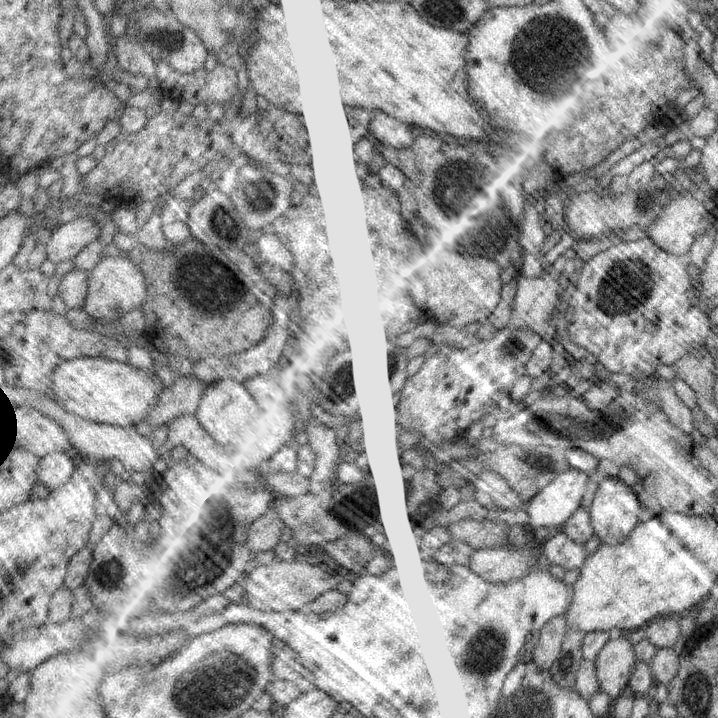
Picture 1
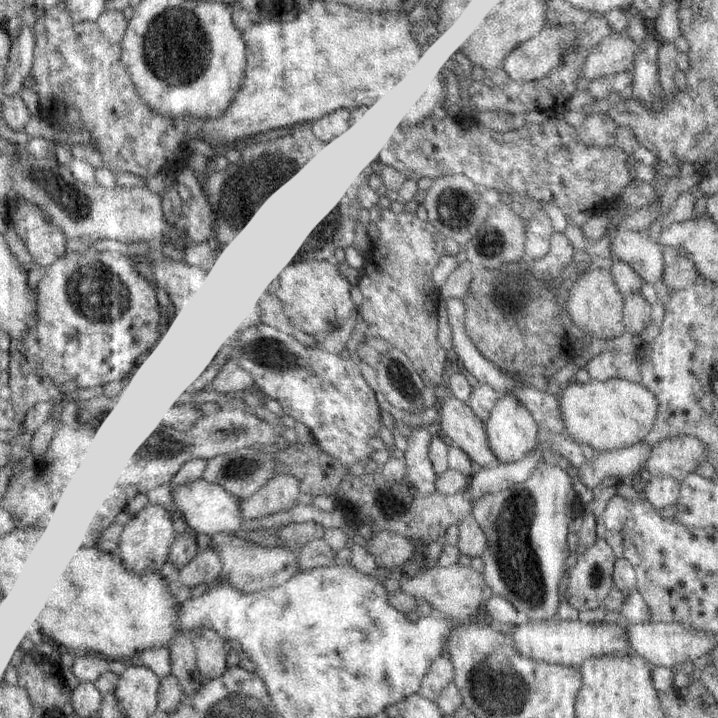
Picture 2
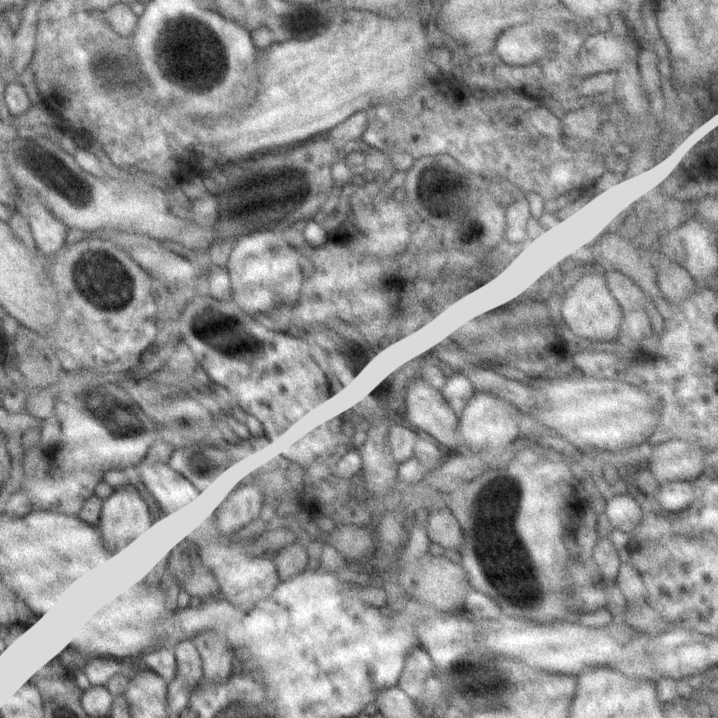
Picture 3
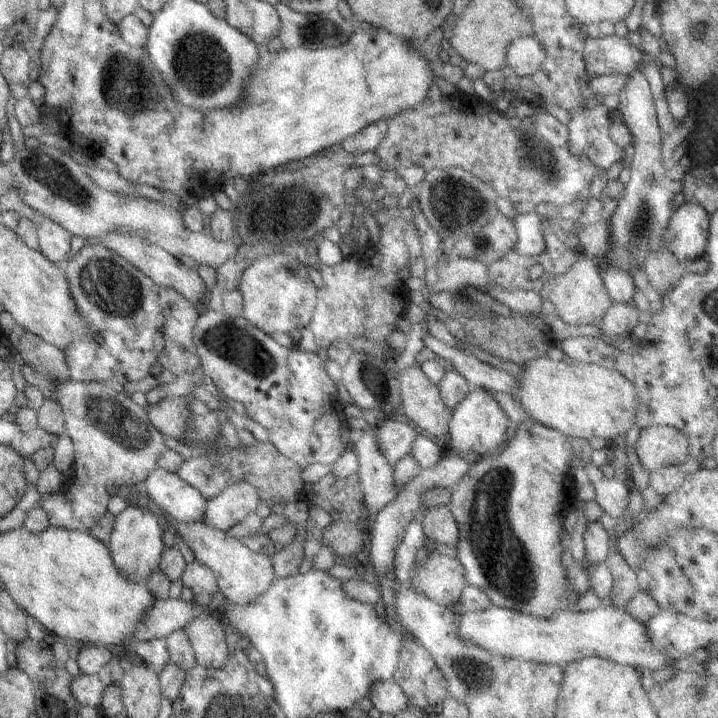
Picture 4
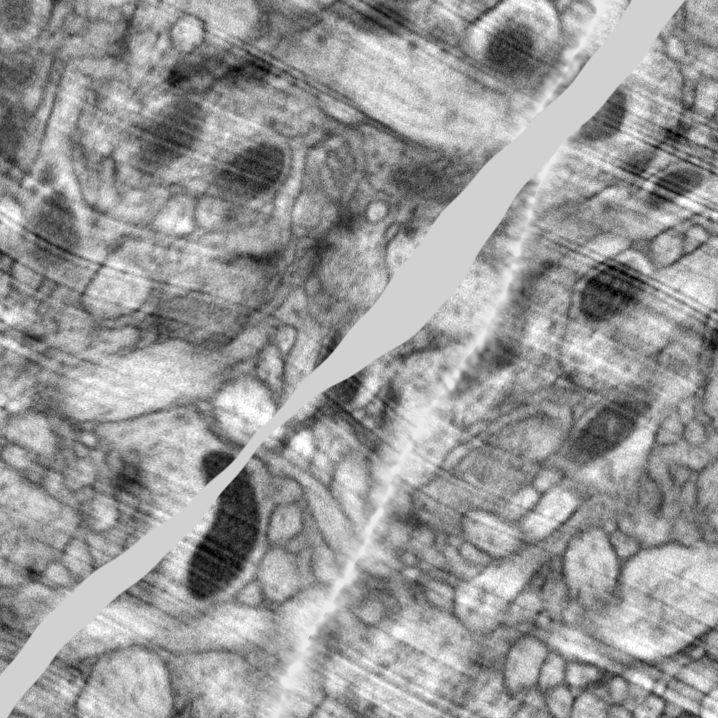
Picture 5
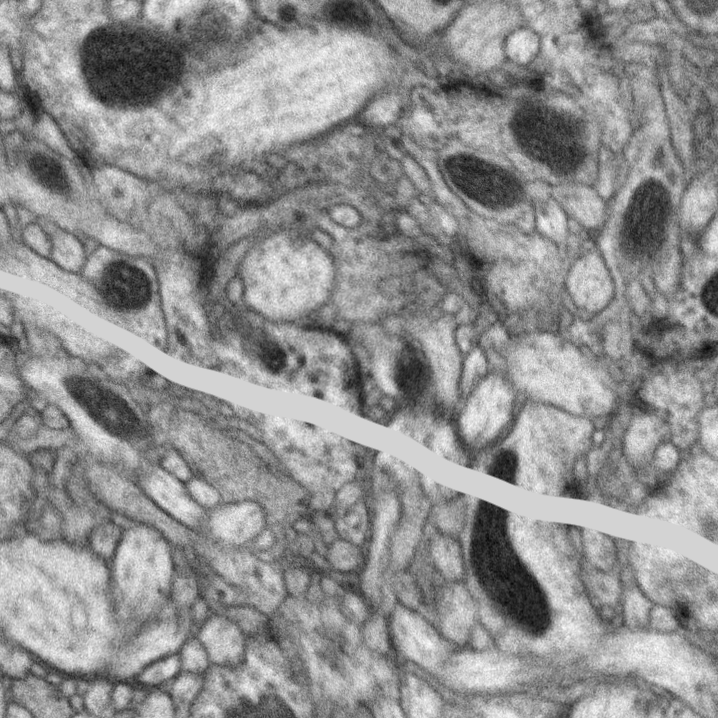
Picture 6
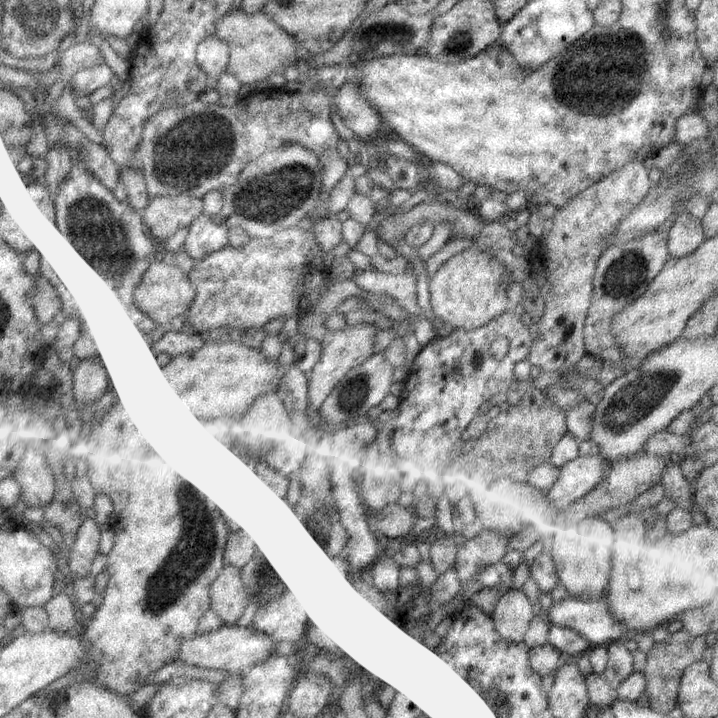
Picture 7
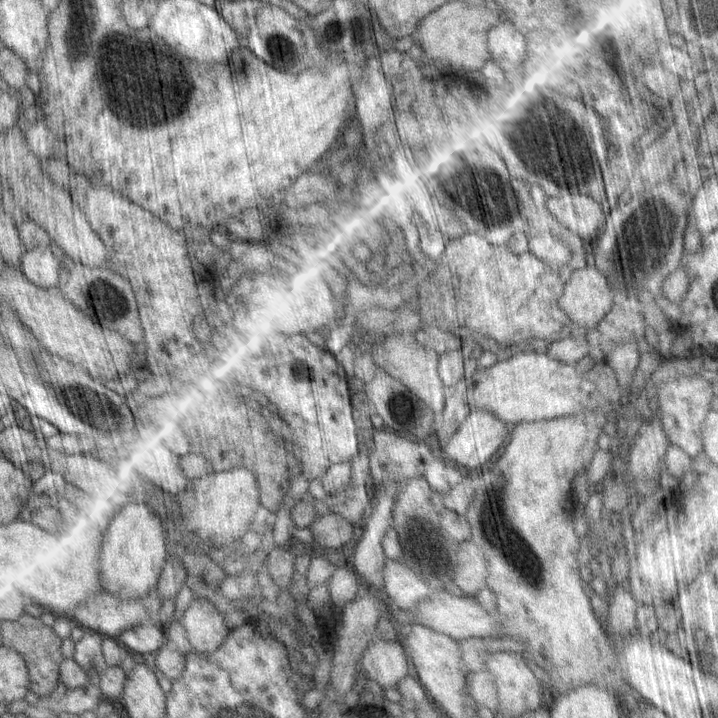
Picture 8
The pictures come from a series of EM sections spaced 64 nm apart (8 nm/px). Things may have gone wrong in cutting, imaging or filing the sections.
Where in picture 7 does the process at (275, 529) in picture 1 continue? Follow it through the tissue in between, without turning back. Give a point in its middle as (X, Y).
(240, 547)

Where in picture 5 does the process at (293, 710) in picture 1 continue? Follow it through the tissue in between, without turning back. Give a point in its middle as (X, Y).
(336, 714)

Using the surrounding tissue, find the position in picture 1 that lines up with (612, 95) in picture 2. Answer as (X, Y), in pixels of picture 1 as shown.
(122, 89)

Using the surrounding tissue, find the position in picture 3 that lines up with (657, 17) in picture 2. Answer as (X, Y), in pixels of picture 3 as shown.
(638, 18)

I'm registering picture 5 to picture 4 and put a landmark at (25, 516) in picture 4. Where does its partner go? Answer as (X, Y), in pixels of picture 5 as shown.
(701, 531)

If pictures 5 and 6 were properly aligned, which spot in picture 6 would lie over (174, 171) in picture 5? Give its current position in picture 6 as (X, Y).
(547, 172)

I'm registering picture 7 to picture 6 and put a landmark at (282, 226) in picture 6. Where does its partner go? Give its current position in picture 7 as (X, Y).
(470, 243)

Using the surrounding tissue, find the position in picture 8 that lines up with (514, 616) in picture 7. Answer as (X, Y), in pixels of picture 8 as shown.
(201, 628)

